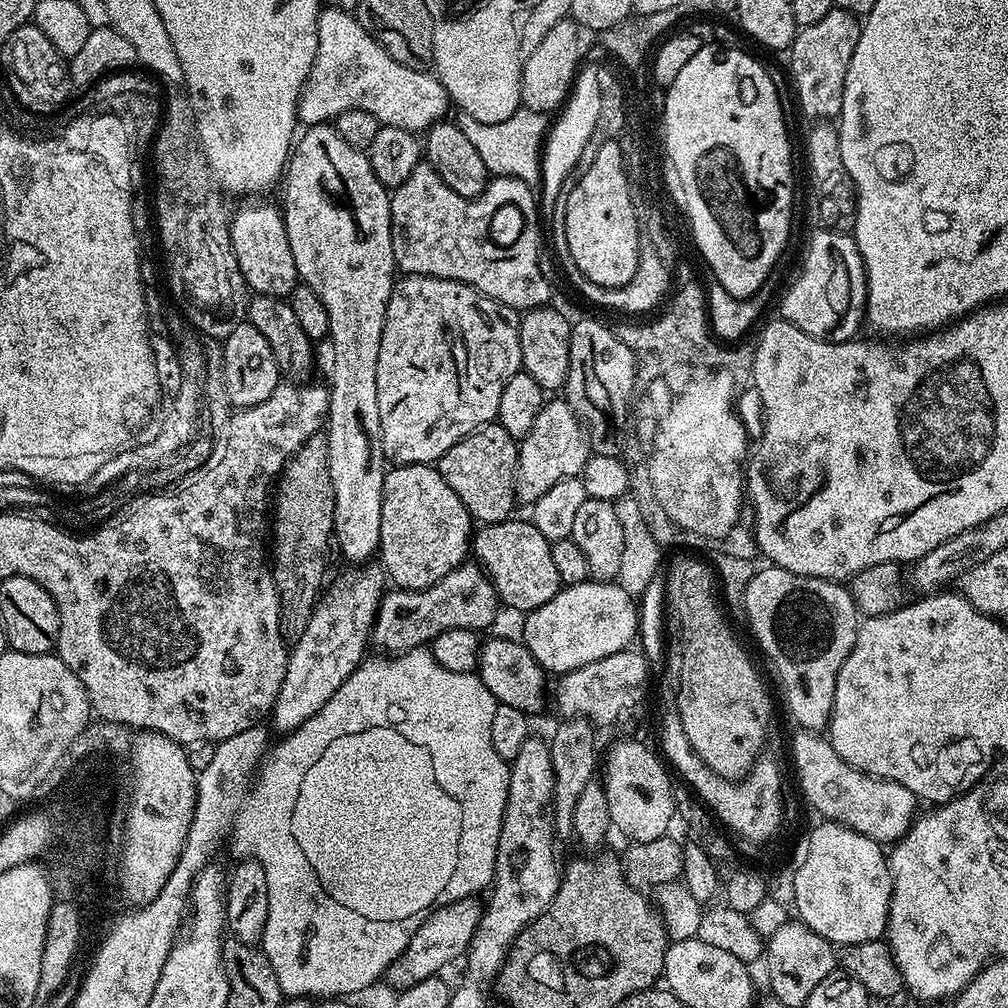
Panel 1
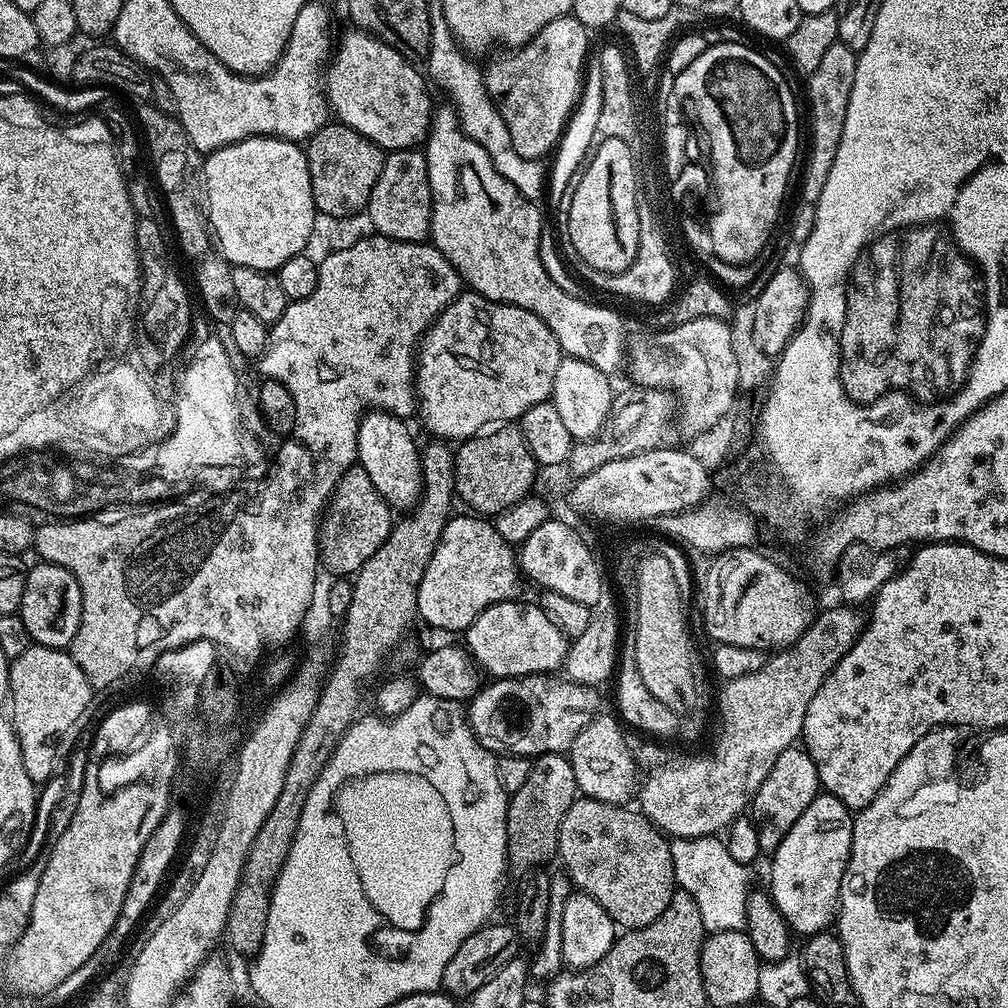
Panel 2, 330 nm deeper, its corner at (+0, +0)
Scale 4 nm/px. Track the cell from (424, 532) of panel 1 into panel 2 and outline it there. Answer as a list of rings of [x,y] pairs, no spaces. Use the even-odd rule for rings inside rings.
[[[368,410],[360,418],[360,429],[356,439],[356,455],[359,467],[370,474],[370,482],[382,494],[382,498],[393,509],[408,510],[420,499],[424,487],[420,473],[421,449],[405,421],[391,412]]]

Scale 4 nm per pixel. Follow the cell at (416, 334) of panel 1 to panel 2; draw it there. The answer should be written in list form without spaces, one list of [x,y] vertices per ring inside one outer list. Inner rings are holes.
[[[461,291],[428,329],[418,352],[416,389],[419,411],[424,411],[424,424],[438,435],[435,437],[463,442],[489,426],[519,421],[530,406],[543,404],[551,397],[561,359],[558,338],[554,338],[542,318],[513,304],[488,300],[474,291]]]

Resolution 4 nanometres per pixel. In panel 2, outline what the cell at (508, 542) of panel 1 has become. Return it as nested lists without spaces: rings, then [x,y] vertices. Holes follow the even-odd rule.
[[[453,515],[446,525],[440,544],[426,566],[426,574],[422,574],[422,582],[416,588],[419,619],[444,632],[463,633],[481,612],[513,599],[522,581],[513,545],[507,544],[483,515],[467,515]]]

